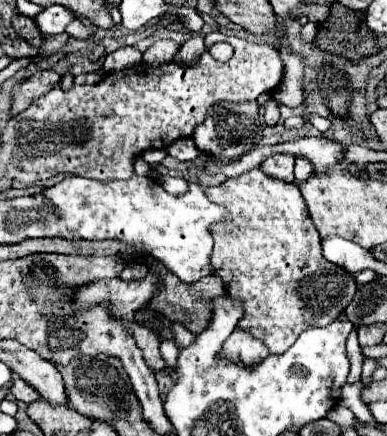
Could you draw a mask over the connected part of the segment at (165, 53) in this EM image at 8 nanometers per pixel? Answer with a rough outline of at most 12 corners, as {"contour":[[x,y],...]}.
{"contour":[[157,40],[143,62],[159,66],[171,62],[181,44],[175,40]]}

